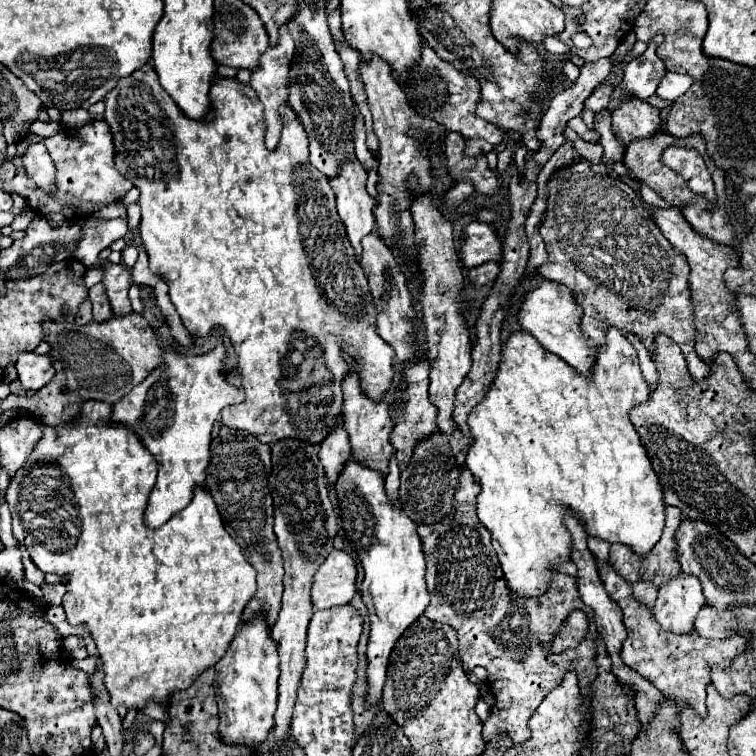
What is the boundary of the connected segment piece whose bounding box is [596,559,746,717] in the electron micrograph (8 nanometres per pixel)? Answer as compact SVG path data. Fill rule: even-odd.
M596 559L600 579L604 581L604 587L608 595L622 607L624 613L624 627L626 627L626 641L622 645L622 661L638 671L642 677L646 677L650 683L654 683L664 695L674 697L678 703L686 703L694 707L702 717L706 715L706 685L710 683L710 665L716 665L724 669L738 653L746 649L746 637L732 633L730 637L724 639L706 639L700 637L696 631L694 633L684 633L678 637L678 633L666 633L658 621L654 621L654 613L650 607L640 603L632 595L632 585L628 581L622 581L614 569L610 569L610 563L600 563Z

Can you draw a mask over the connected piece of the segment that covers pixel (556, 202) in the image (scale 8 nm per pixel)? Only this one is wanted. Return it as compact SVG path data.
M578 159L562 169L558 169L548 179L548 207L540 223L540 235L546 243L548 261L538 267L538 273L544 279L564 283L576 299L576 305L582 307L580 329L596 345L602 345L604 327L614 325L620 331L636 333L652 353L652 339L656 333L666 333L676 341L686 357L686 363L692 365L692 377L702 379L708 375L708 365L694 351L694 327L692 327L692 301L688 291L688 263L686 257L668 243L652 221L650 211L638 193L634 193L626 183L612 179L608 173L592 173L592 165L586 159Z

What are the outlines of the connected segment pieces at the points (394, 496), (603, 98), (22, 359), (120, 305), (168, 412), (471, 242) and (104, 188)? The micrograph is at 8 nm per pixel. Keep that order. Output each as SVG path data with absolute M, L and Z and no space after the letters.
M396 453L390 455L390 471L386 475L386 491L390 495L392 501L398 501L398 477L400 477L400 469L398 469L398 461L396 461Z
M606 83L606 85L600 85L600 87L594 89L594 93L584 101L584 109L586 109L586 111L594 111L594 113L602 111L602 109L608 105L608 101L610 101L612 91L614 91L612 85L608 85L608 83Z
M20 353L16 361L16 371L18 371L18 381L26 391L28 389L38 391L54 375L52 359L48 355L36 355L36 353Z
M110 263L104 271L102 283L106 285L106 293L112 305L114 313L128 313L130 301L128 301L128 289L130 289L130 271L126 265Z
M220 339L214 349L200 357L166 349L162 355L164 363L158 365L158 369L152 369L146 381L138 383L128 395L112 405L112 419L130 425L160 465L160 476L157 476L144 511L144 519L150 527L166 523L174 513L190 503L194 485L204 485L204 471L210 461L208 447L212 427L226 405L236 405L244 399L244 393L238 387L228 385L220 373L224 351Z
M478 221L468 223L460 241L460 259L464 267L478 267L486 261L500 261L502 249L500 241L496 239L494 227Z
M92 121L84 129L72 129L72 131L62 129L52 137L40 137L40 135L28 133L22 141L18 141L16 155L12 157L12 163L16 165L18 171L2 187L10 195L22 195L24 199L28 199L30 179L26 179L26 175L24 175L24 169L20 165L20 157L26 151L26 147L36 141L42 141L48 147L48 153L50 153L50 157L56 165L56 171L58 171L56 173L58 193L60 193L60 197L74 197L72 207L80 209L80 219L90 217L94 207L98 207L98 205L108 205L108 203L122 199L132 189L132 183L124 175L120 175L114 167L114 143L112 143L112 135L110 135L106 121Z

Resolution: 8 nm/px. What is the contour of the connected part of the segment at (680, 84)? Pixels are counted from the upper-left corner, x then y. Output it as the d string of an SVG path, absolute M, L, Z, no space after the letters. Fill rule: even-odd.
M666 73L656 89L656 95L668 101L678 99L680 95L684 95L690 87L690 77L688 75L680 75L680 73Z

